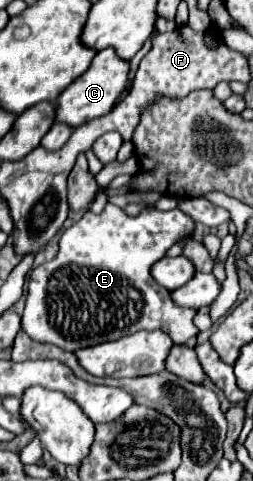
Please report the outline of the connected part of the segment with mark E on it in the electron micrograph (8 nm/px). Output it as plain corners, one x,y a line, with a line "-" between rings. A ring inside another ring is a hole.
107,203
99,215
93,211
85,211
85,215
61,235
57,257
31,271
29,295
21,317
21,327
31,339
41,343
53,343
65,351
77,351
105,341
115,341
139,329
147,329
147,331
163,329
171,335
171,339
177,345
187,343
197,333
193,323
195,309
175,307
175,303
169,297
169,291
185,285
195,275
195,267
185,257
163,257
163,255
181,237
191,233
193,233
193,221
189,215
185,215
179,209
159,211
155,207
145,207
139,215
131,217
121,207

